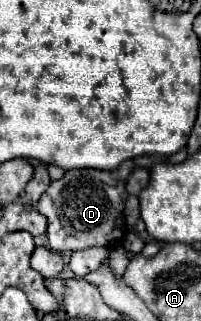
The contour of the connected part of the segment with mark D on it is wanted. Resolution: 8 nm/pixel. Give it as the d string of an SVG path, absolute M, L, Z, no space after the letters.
M129 161L117 169L117 173L105 173L101 169L73 169L65 171L65 175L57 181L51 181L45 197L41 197L37 209L47 217L47 239L53 251L75 251L87 247L109 247L123 239L125 235L125 219L123 207L127 199L125 183L129 179Z

